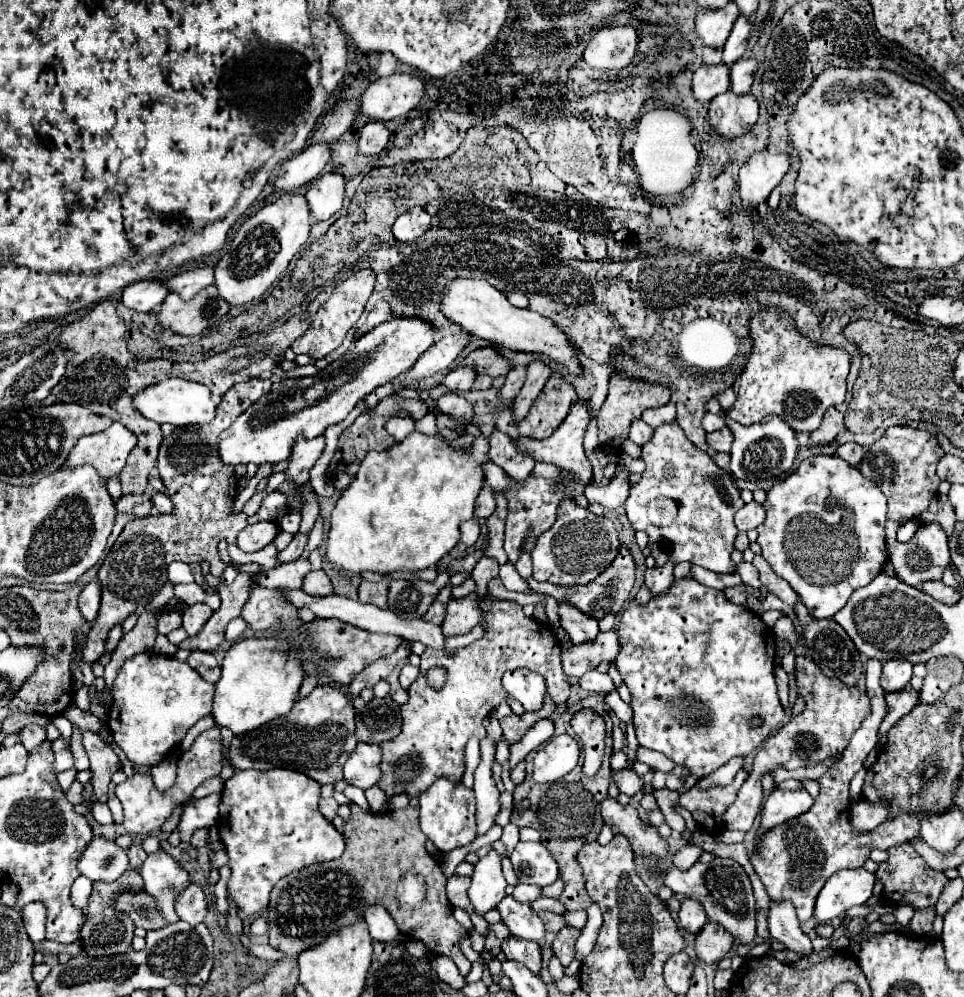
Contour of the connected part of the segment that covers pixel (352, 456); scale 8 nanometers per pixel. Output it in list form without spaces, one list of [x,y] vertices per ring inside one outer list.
[[[391,394],[387,398],[383,398],[377,406],[377,410],[373,410],[371,414],[363,414],[359,416],[341,436],[339,436],[339,448],[337,448],[337,454],[335,458],[331,460],[329,464],[329,474],[337,474],[337,472],[347,472],[351,476],[357,474],[359,470],[359,464],[363,462],[365,454],[371,452],[371,450],[387,450],[393,446],[393,436],[387,434],[385,430],[385,422],[397,412],[397,410],[409,410],[413,414],[415,420],[423,418],[427,414],[427,404],[423,400],[409,400],[409,398],[401,398],[399,394]]]

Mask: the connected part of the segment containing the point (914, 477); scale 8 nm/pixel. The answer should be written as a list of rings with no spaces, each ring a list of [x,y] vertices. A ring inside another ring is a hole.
[[[891,426],[885,434],[867,450],[863,456],[859,470],[863,476],[871,478],[883,490],[887,498],[887,518],[895,522],[903,522],[907,518],[919,516],[929,502],[937,496],[939,476],[935,472],[937,462],[945,456],[939,440],[929,430],[919,430],[913,426]]]

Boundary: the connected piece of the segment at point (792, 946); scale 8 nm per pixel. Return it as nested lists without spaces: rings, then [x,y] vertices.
[[[773,902],[769,906],[769,934],[773,940],[779,940],[787,946],[787,950],[793,950],[797,954],[809,956],[813,952],[811,940],[803,930],[799,928],[799,920],[795,914],[795,908],[791,902]]]

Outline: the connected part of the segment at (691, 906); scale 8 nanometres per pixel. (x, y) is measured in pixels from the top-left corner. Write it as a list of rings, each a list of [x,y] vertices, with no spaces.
[[[693,898],[681,900],[681,906],[679,906],[679,912],[677,914],[679,914],[681,926],[685,930],[693,932],[693,934],[697,934],[705,926],[705,922],[707,922],[705,908],[697,900],[693,900]]]

